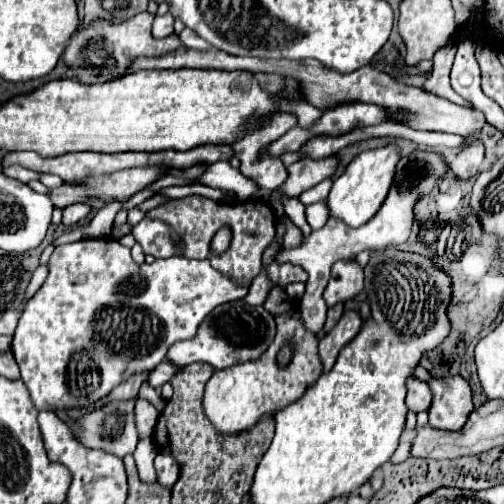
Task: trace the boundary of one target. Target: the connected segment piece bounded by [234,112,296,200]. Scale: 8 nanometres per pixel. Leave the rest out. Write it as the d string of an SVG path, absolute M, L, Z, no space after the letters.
M274 114L274 118L272 118L272 122L270 124L264 124L262 128L258 128L258 130L250 130L244 138L240 138L238 142L234 142L234 150L236 150L236 156L240 158L240 162L242 162L242 166L240 166L240 172L246 176L246 178L250 178L252 182L256 182L256 186L258 186L258 192L252 196L252 198L262 198L262 200L268 200L270 198L270 194L276 190L276 188L280 188L282 184L284 184L284 180L288 178L288 172L286 172L286 168L284 168L284 164L282 164L282 160L280 158L274 158L274 156L270 156L270 154L264 154L264 148L270 144L270 142L274 142L274 140L278 140L282 134L286 134L290 128L294 128L296 126L296 116L294 114Z

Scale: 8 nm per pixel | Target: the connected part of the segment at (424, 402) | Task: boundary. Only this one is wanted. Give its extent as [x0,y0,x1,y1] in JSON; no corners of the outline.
[406,378,432,412]

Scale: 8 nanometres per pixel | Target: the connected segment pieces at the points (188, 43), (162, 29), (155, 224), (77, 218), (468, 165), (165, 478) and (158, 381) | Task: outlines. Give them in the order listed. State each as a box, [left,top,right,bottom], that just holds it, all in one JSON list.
[[178,28,210,50],[152,14,174,38],[132,218,178,258],[62,204,90,226],[452,138,484,178],[154,454,180,486],[148,362,180,388]]

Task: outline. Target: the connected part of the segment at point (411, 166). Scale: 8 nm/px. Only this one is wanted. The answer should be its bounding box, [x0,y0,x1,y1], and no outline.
[274,150,446,334]

